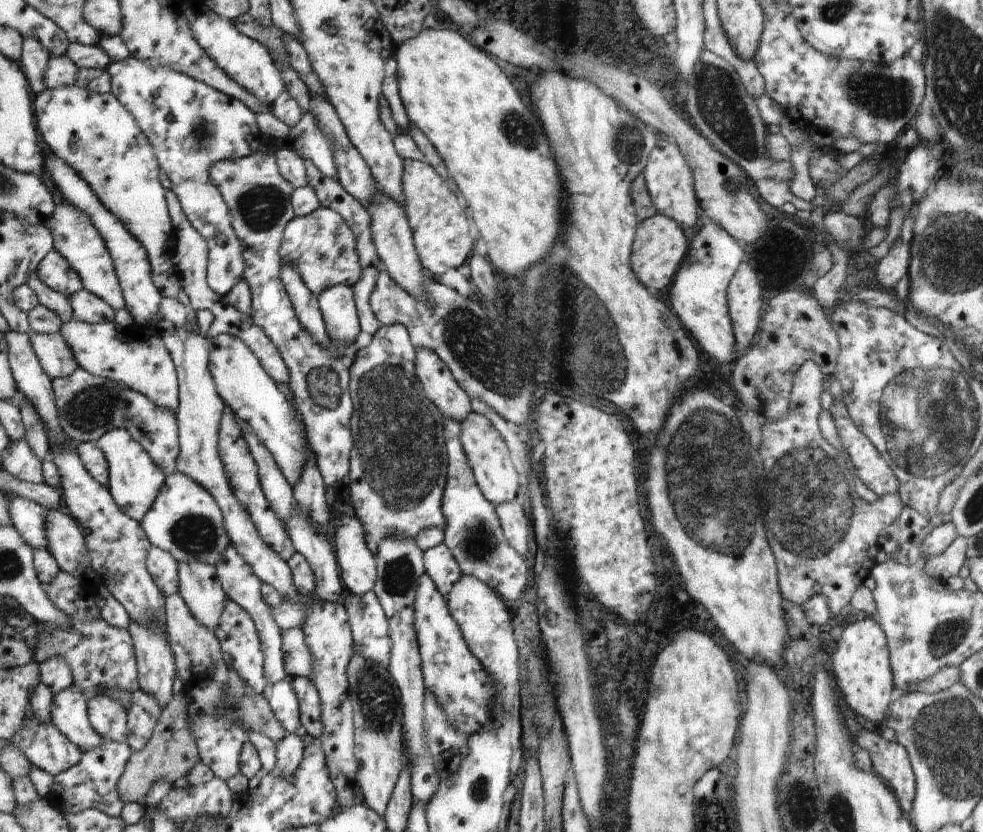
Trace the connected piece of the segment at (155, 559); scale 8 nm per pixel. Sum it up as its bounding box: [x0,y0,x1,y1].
[148,546,179,597]

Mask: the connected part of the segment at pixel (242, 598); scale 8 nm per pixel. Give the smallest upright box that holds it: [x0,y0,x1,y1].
[215,544,287,698]

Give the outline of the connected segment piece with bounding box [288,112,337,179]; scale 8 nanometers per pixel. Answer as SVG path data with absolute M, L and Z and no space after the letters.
M311 112L303 114L302 118L291 126L289 140L289 147L294 147L304 159L309 158L324 176L337 178L333 143L319 129Z

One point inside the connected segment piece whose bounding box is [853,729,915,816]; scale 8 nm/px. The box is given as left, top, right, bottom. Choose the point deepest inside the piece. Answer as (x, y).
(891, 762)

